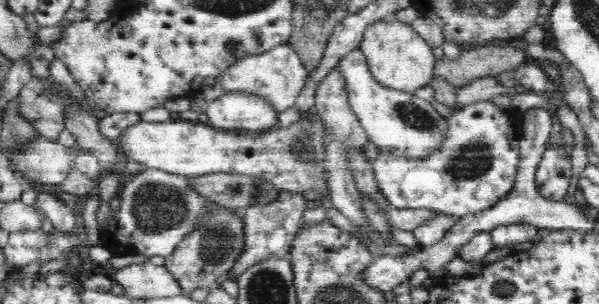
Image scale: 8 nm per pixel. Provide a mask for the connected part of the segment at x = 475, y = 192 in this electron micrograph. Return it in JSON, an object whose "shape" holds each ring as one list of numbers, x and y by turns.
{"shape":[[480,100,468,104,462,110,450,108,447,121,447,138,442,147,432,156,422,160,405,159,405,156,384,156,380,154,373,164,376,183,390,207,429,208,455,218,473,215,486,210,502,200,514,188,520,158,520,141,522,140,521,113,510,107,494,106,491,100]]}

